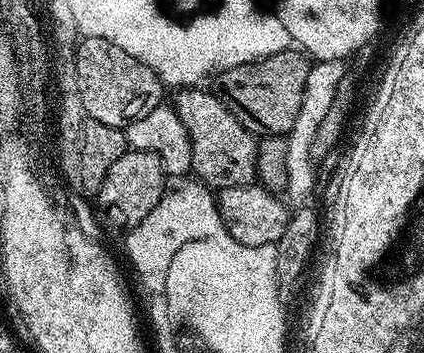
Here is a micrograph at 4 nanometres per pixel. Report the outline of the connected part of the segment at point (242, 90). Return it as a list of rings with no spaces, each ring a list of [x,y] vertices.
[[[286,50],[271,54],[250,64],[225,69],[216,77],[215,95],[249,132],[285,136],[291,126],[295,126],[299,106],[303,106],[303,90],[307,86],[310,67],[310,61],[300,51]]]

